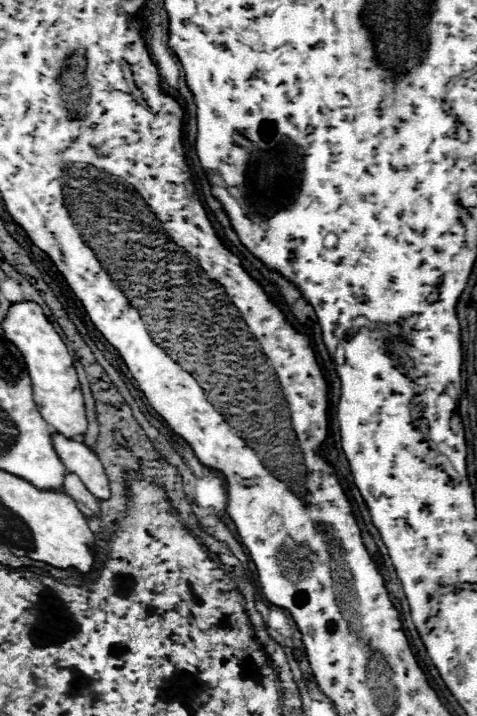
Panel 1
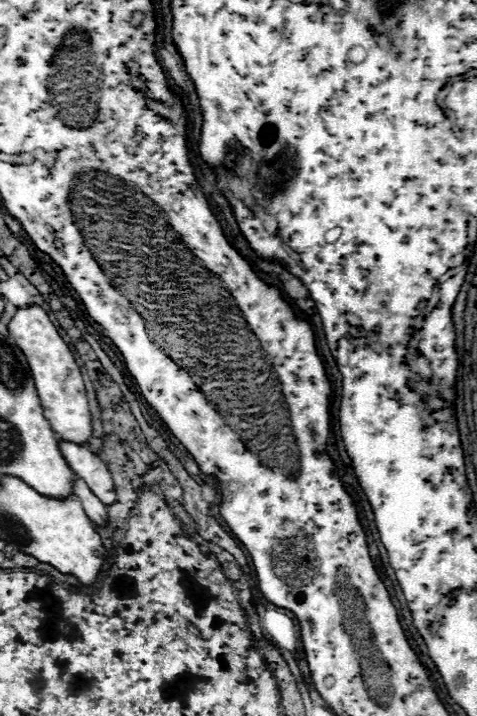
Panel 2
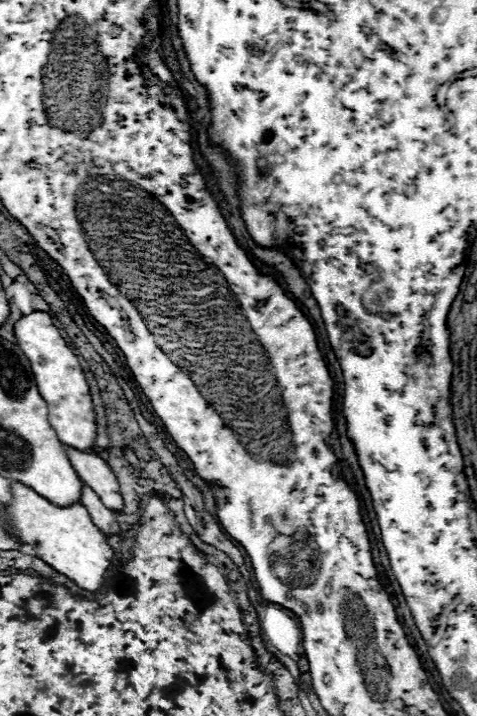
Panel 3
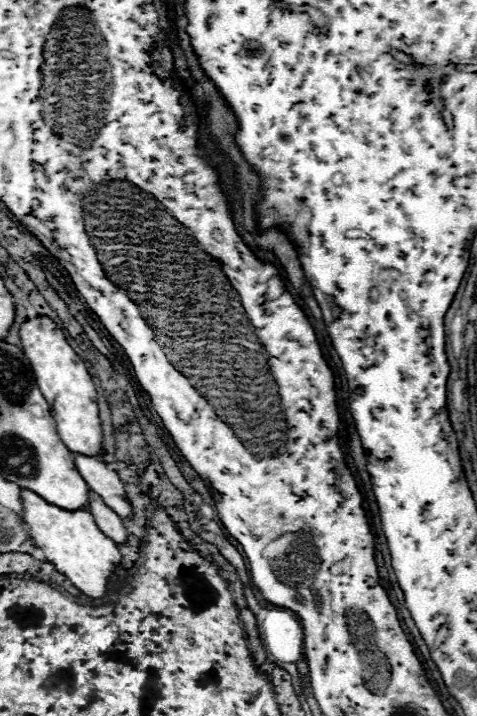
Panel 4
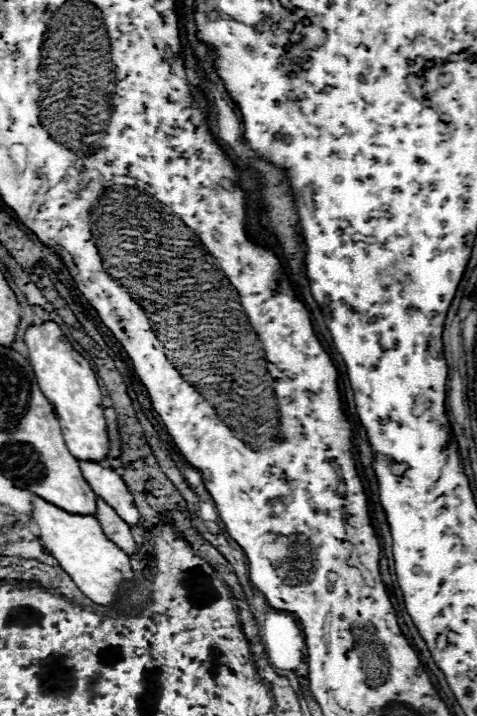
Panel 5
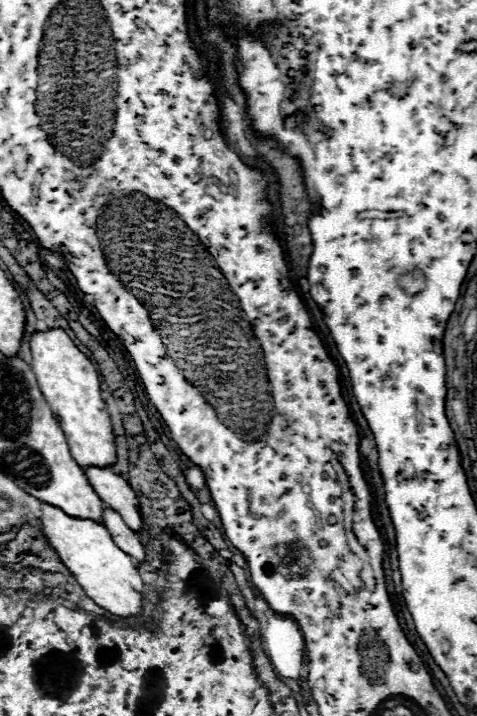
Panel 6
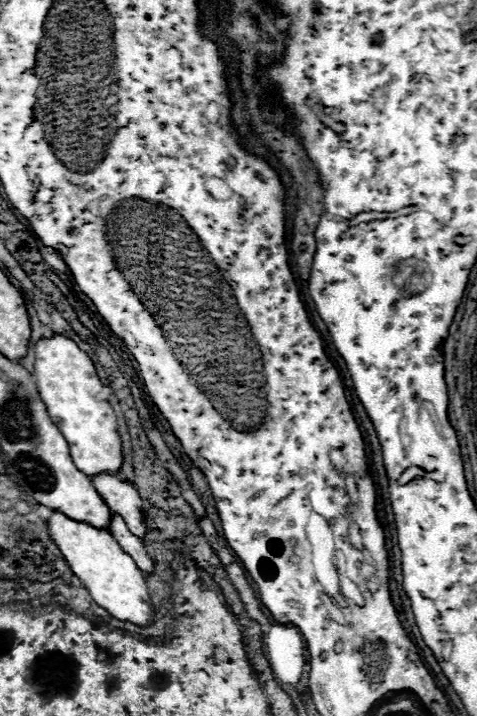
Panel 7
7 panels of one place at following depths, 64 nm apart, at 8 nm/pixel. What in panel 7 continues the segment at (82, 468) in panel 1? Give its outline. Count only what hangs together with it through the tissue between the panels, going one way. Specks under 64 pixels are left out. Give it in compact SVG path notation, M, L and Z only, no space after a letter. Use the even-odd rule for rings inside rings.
M112 474L92 476L92 484L102 496L102 500L108 504L108 508L126 520L130 532L138 538L144 538L148 528L144 522L142 498L134 488L134 484L118 480L118 476L112 476Z

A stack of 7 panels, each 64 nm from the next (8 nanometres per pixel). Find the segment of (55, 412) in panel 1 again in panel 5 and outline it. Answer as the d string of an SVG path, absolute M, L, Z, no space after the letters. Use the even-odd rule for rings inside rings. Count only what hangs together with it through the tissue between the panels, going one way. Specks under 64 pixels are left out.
M44 322L42 326L30 326L24 334L24 342L30 352L28 360L36 374L38 386L58 416L60 430L70 454L74 454L76 460L88 460L88 462L106 460L110 450L110 440L102 410L98 378L88 360L84 360L72 348L60 326L54 322Z

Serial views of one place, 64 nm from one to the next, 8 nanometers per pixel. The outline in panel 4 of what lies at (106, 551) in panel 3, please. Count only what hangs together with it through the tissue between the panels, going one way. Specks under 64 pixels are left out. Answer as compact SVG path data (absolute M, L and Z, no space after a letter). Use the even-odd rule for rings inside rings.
M22 488L22 500L24 500L24 522L28 528L30 538L36 542L36 546L46 554L46 558L60 570L68 580L86 596L100 600L106 596L108 580L116 566L122 564L122 554L114 540L102 534L102 530L96 526L92 514L88 510L62 510L58 506L48 504L44 498L34 494L32 490Z

